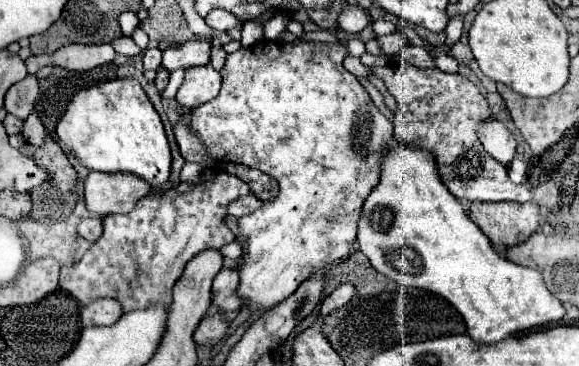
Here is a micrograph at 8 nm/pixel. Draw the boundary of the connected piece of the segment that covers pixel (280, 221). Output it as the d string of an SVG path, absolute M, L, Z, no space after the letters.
M259 41L253 47L245 49L241 47L239 51L227 55L227 61L221 69L221 77L223 77L223 87L219 91L219 95L213 101L207 101L199 107L195 107L191 111L191 131L199 137L199 141L205 145L207 153L211 159L215 161L231 161L231 163L239 163L253 169L259 169L263 173L267 173L269 177L273 177L279 183L279 193L277 197L263 201L263 205L253 211L251 215L243 215L239 217L239 235L237 235L237 243L243 249L243 255L239 259L237 265L237 273L239 273L239 287L237 287L237 295L243 299L243 307L249 309L251 315L269 311L271 307L277 307L279 303L283 303L283 299L287 299L295 287L299 287L299 283L303 283L309 275L313 275L319 269L325 269L327 265L343 259L349 255L349 251L353 249L353 243L357 241L357 225L359 225L359 215L363 209L365 199L369 197L369 193L377 187L379 177L381 177L381 159L387 153L387 149L391 147L395 133L393 133L393 121L389 121L371 101L369 93L365 91L365 87L357 81L355 75L351 75L349 71L345 71L343 67L343 59L347 55L345 45L341 43L303 43L303 41L295 41L295 43L267 43L267 41Z

